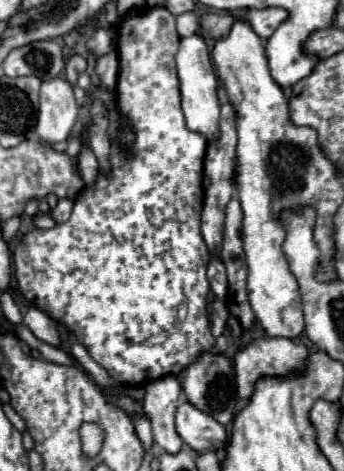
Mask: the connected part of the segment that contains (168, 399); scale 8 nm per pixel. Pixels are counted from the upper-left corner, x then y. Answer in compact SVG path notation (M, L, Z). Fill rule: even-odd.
M169 375L157 381L151 381L145 387L145 397L141 401L143 413L149 417L153 427L155 443L167 453L179 453L183 449L183 441L175 431L175 411L179 401L179 377Z

